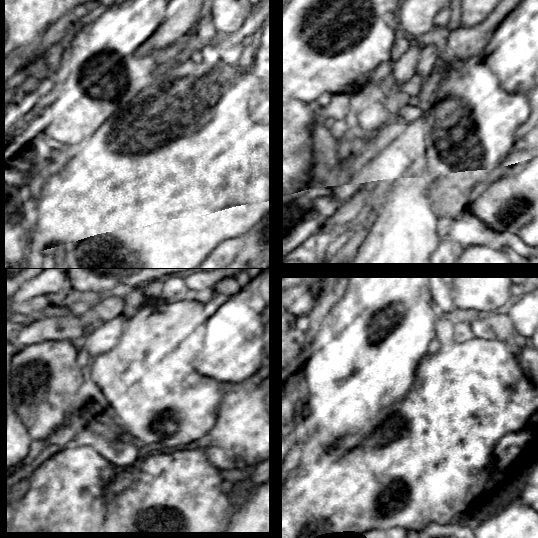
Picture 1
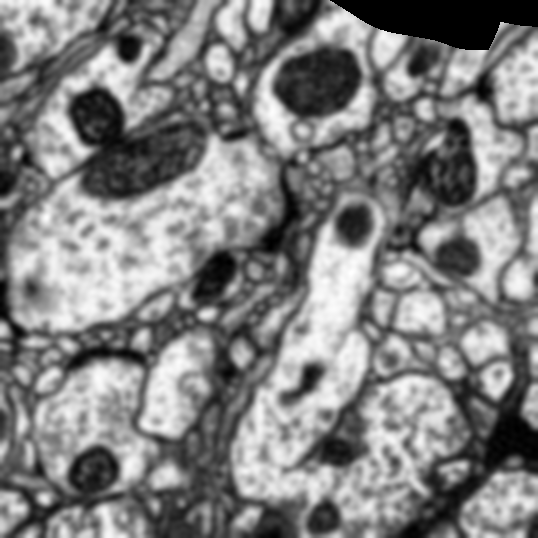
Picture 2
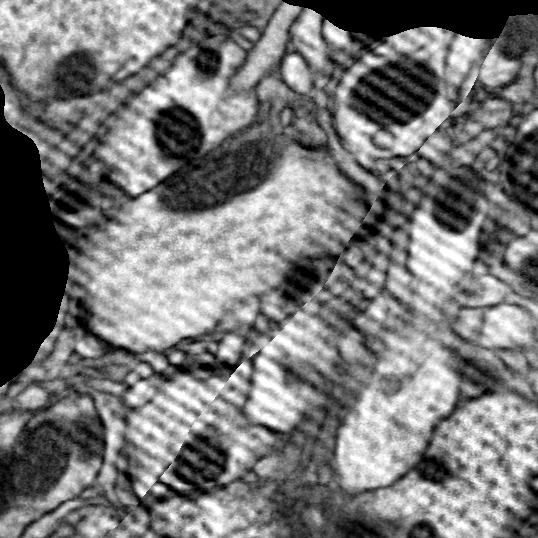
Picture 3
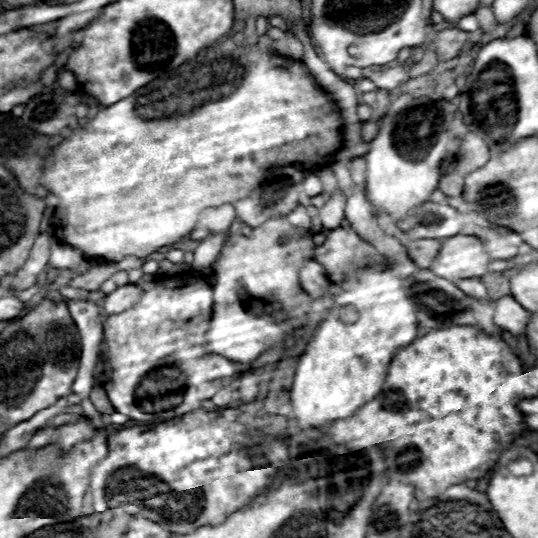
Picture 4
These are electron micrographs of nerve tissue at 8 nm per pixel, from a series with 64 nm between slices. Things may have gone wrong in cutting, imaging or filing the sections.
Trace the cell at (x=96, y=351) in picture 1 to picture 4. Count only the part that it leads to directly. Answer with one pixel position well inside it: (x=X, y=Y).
(x=126, y=297)

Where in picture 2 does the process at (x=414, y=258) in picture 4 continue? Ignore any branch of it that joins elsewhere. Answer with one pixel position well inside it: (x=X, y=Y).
(x=382, y=304)

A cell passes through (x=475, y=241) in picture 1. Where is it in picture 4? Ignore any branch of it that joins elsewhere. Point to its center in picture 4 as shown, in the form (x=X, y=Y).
(x=430, y=221)

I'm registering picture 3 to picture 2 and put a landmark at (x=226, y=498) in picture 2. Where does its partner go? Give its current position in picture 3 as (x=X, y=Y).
(x=334, y=487)

